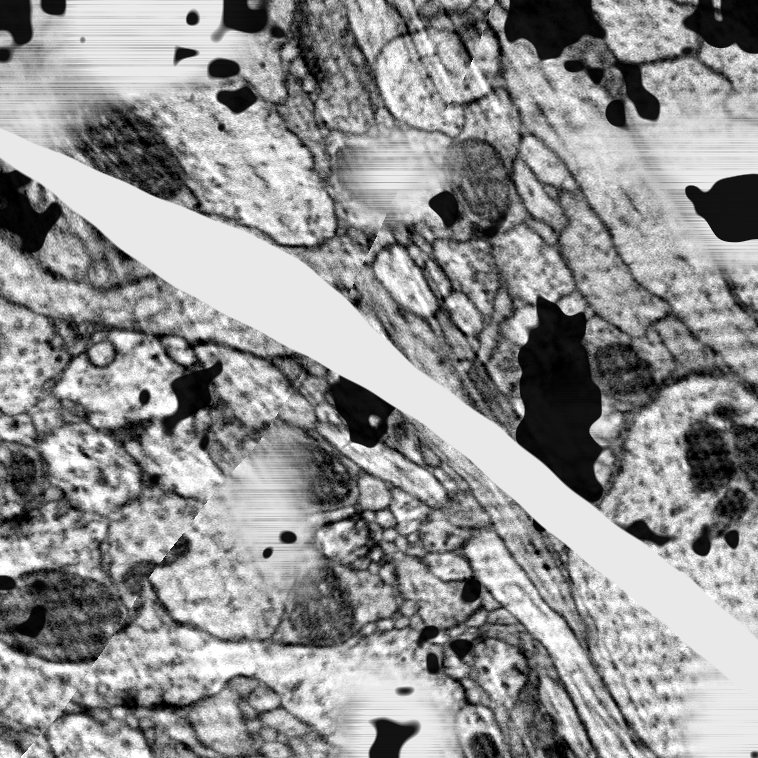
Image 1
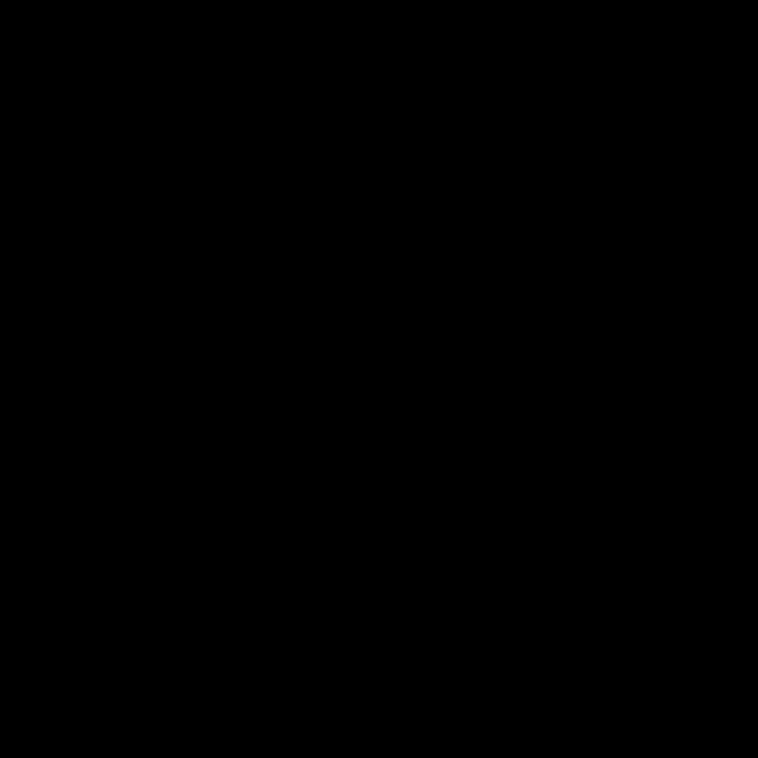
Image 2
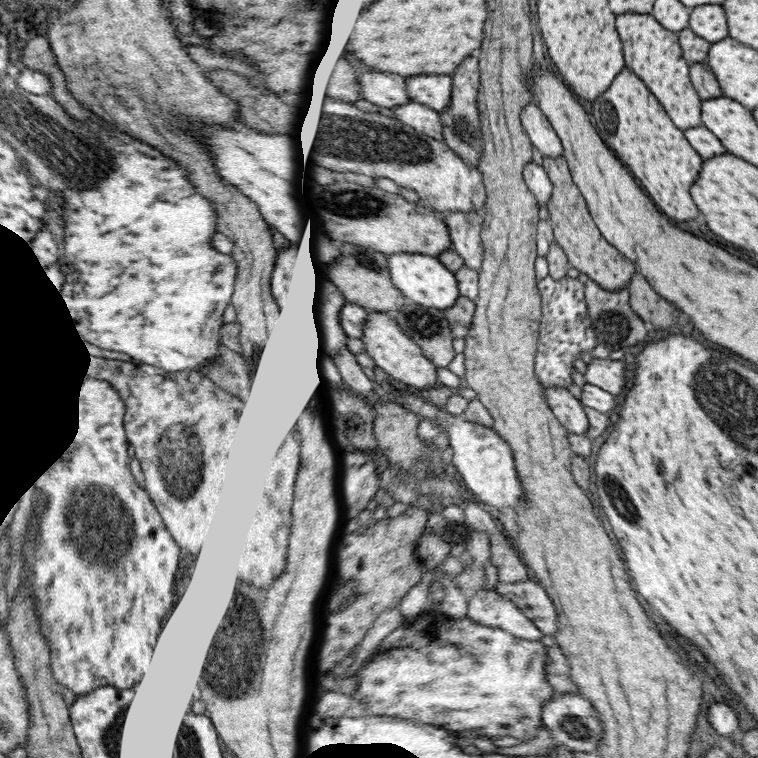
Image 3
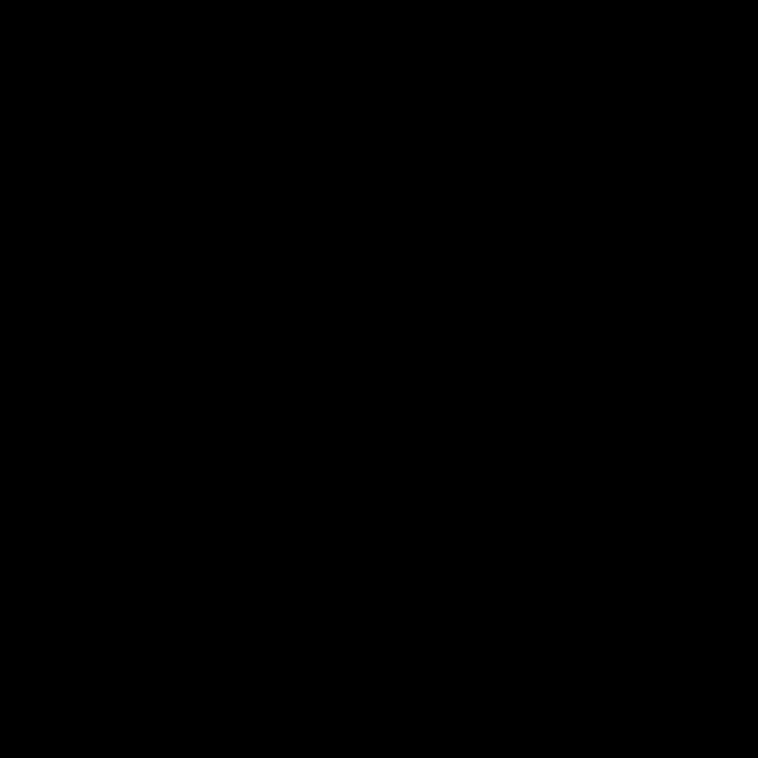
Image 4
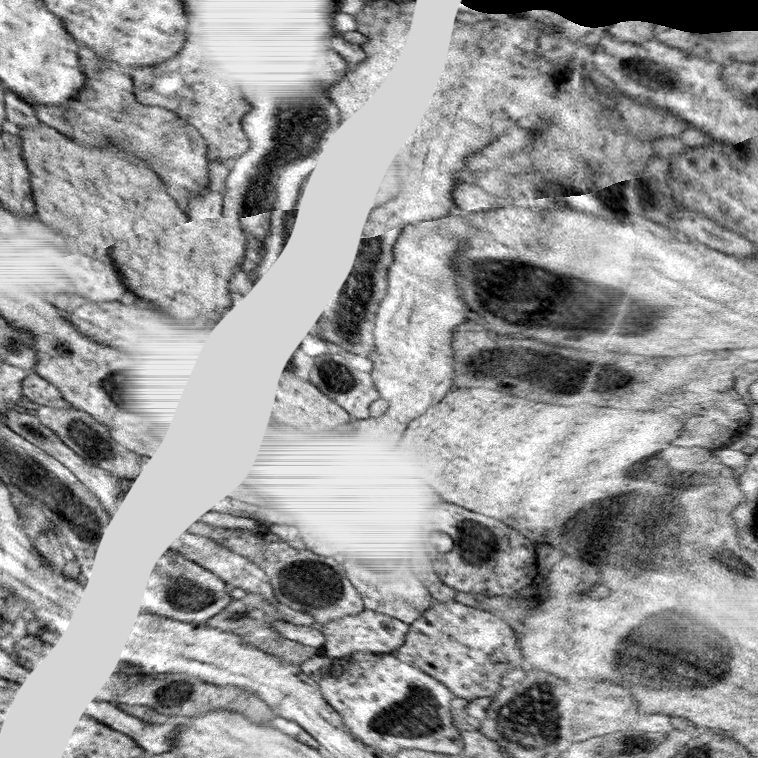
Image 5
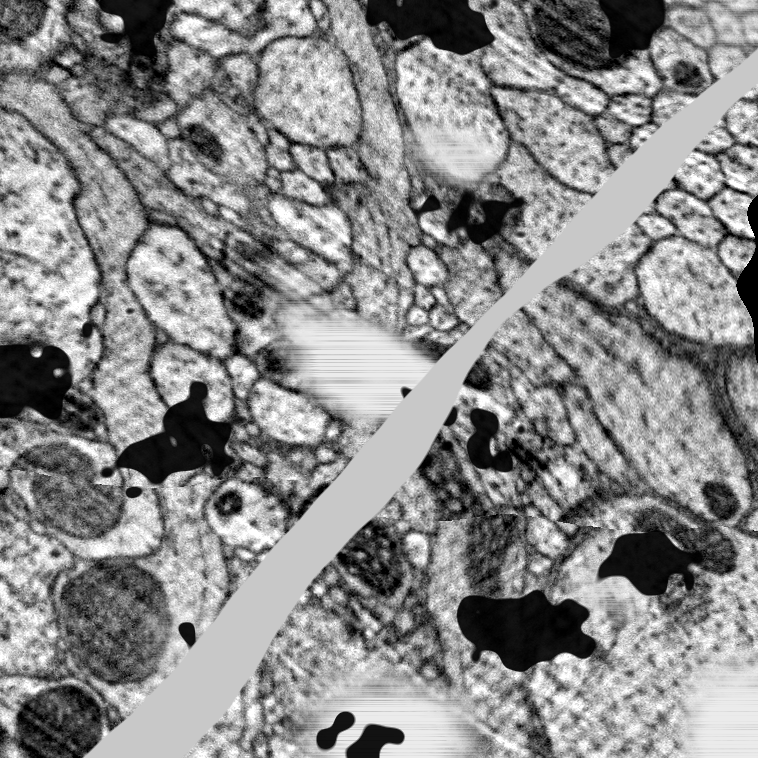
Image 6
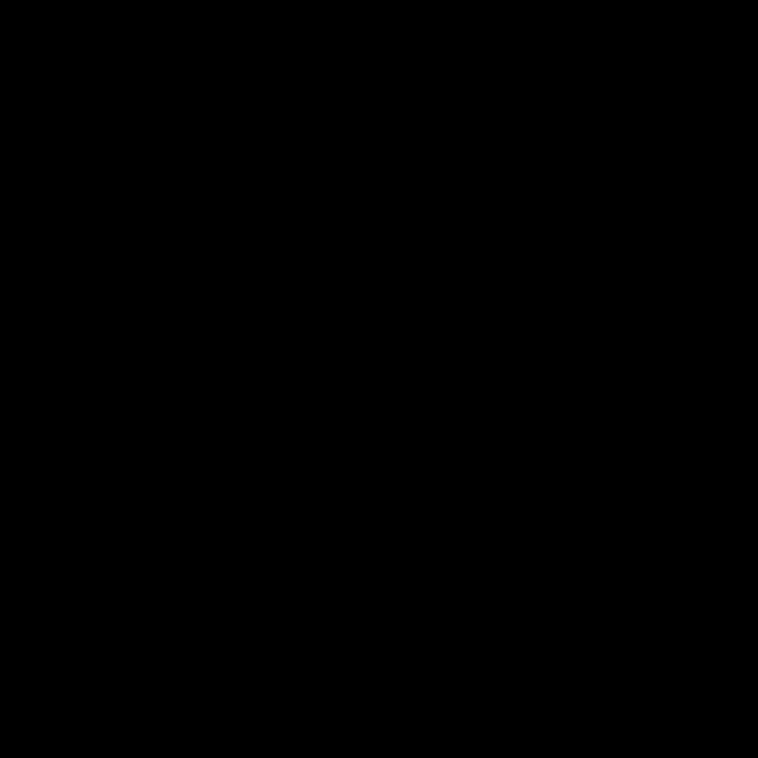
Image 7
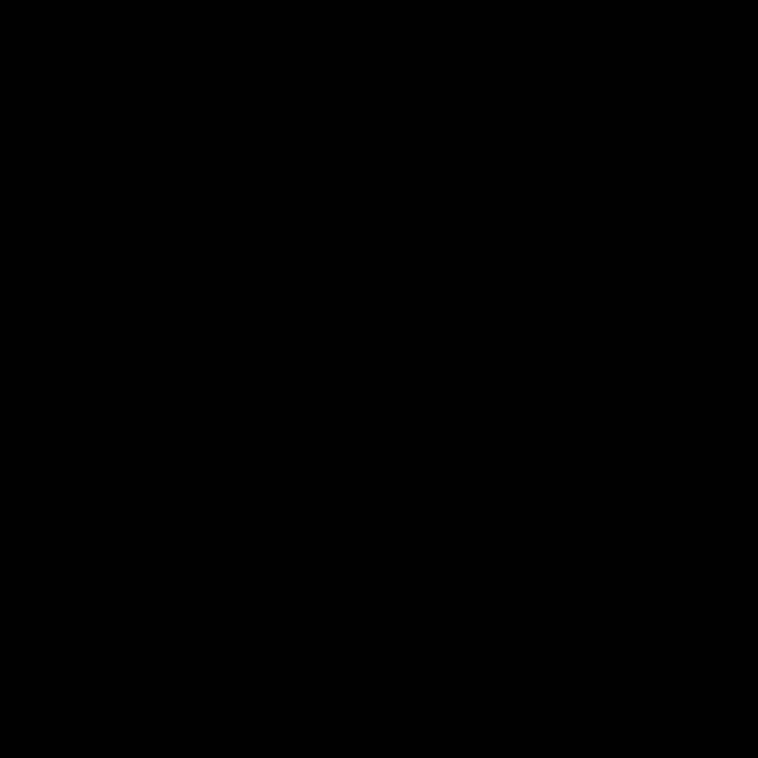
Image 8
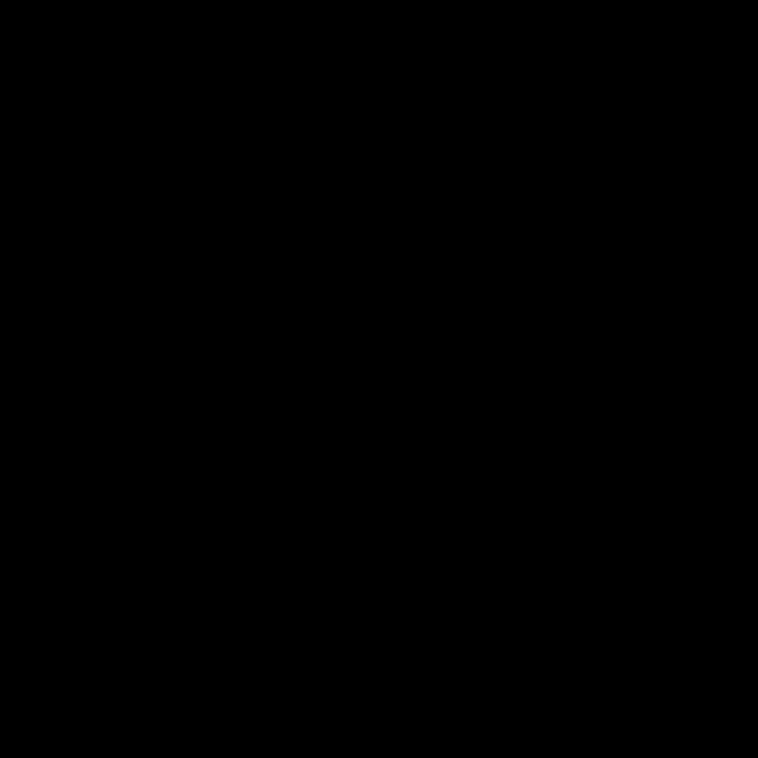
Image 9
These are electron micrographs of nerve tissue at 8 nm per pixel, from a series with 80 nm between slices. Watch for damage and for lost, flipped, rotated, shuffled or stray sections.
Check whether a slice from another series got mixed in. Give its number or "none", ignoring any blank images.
5

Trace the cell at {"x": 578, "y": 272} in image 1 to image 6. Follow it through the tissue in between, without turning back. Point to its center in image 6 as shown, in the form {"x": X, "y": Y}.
{"x": 473, "y": 293}

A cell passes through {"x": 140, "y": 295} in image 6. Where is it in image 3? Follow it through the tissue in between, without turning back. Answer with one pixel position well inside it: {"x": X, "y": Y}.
{"x": 275, "y": 166}

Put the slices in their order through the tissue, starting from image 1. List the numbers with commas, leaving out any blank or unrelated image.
1, 3, 6

